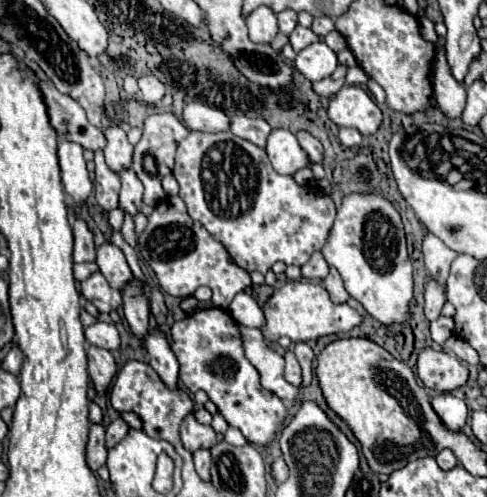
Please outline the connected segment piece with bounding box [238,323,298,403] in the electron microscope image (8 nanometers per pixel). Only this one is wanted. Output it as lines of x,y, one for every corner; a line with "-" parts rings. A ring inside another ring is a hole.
238,323
240,337
242,337
242,347
246,359
260,371
262,385
264,389
276,393
284,401
294,401
298,395
298,387
288,383
284,379
284,357
278,355
276,351
268,349
262,333
252,327
244,327

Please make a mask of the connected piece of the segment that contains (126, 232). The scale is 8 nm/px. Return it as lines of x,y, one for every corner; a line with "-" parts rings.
124,213
122,235
124,235
124,239
126,239
126,241
128,241
132,247
136,247
136,243
138,243
138,237
136,237
136,233
134,233
134,217
132,217
130,213

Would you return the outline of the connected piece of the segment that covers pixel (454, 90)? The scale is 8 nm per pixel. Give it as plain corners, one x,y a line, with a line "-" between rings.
438,37
438,55
434,61
434,93
438,107
448,117
460,117
464,105
466,105
466,87
464,83
456,81
452,77
450,65
446,61
446,49
444,49
444,37

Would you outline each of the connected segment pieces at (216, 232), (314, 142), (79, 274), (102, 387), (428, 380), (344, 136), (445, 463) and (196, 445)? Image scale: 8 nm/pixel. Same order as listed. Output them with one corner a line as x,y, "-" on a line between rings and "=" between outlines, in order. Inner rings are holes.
230,131
220,133
190,133
176,151
174,177
180,185
180,199
186,203
194,221
202,223
206,231
220,241
238,267
244,271
266,273
276,261
286,265
304,265
314,251
324,247
328,229
336,217
336,207
330,195
316,187
300,185
290,175
280,175
272,169
262,147
236,137
=
296,133
296,137
298,137
300,147
304,149
304,153
308,155
312,163
322,161
322,143
316,137
312,137
310,133
=
76,263
74,265
74,277
76,277
76,281
88,279
96,271
98,271
98,265
96,263
=
88,345
88,373
96,385
96,391
100,395
106,393
112,377
116,375
116,363
110,351
96,345
=
430,347
418,353
416,373
426,387
438,393
454,391
468,379
468,367
454,353
434,351
=
340,127
340,143
344,147
354,147
360,145
362,141
362,133
358,129
350,129
350,127
=
444,449
444,451
436,457
436,463
438,463
438,467
440,467
440,469
450,471
452,467
456,467
456,465
458,465
458,459
456,459
456,455
454,455
450,449
=
190,413
184,417
182,425
180,425
180,437
182,443
186,445
186,449
200,449
200,445
208,445
212,447
216,443
216,433
210,425
202,425
196,421
196,417

